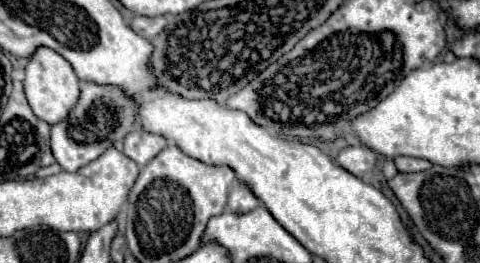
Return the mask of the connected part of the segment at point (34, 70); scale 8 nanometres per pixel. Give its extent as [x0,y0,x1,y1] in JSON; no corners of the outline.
[23,47,79,125]

